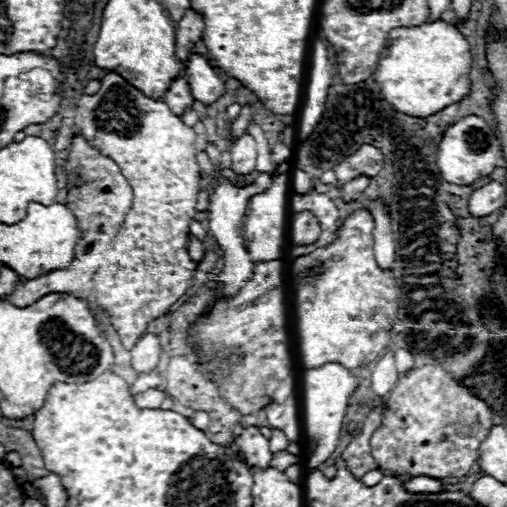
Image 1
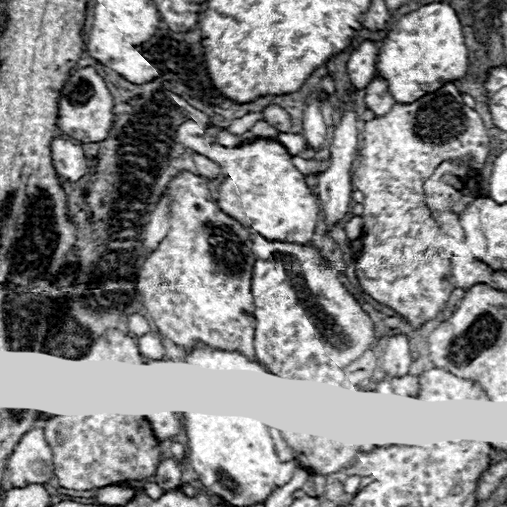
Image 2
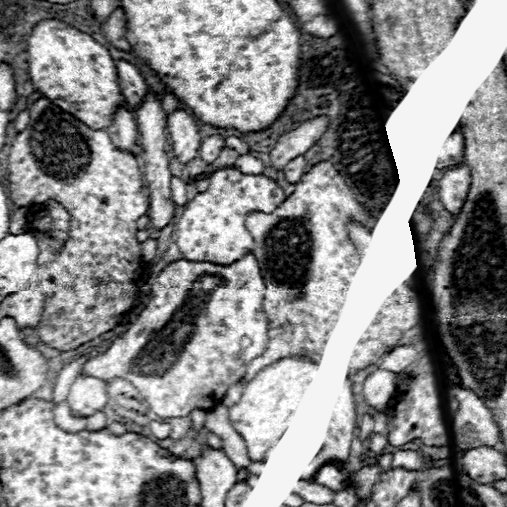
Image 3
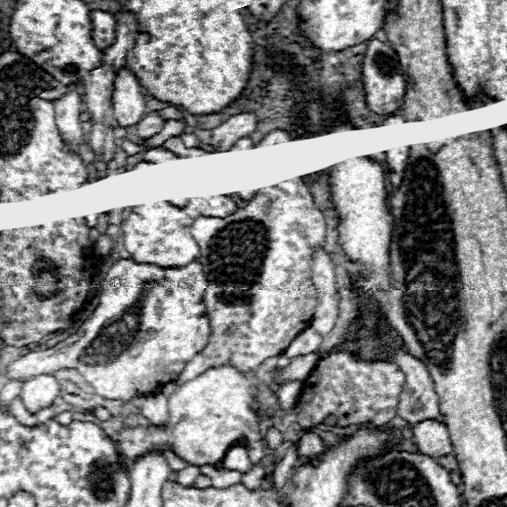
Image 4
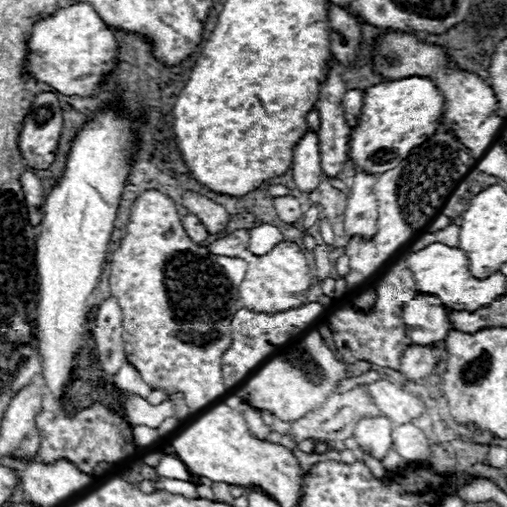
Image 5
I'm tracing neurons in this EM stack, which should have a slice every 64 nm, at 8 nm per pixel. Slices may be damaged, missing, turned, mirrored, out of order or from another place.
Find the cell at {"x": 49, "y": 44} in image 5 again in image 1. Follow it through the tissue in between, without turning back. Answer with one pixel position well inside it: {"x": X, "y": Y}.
{"x": 425, "y": 68}

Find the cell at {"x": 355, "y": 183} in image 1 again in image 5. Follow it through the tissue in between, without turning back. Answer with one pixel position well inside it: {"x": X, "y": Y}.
{"x": 195, "y": 230}

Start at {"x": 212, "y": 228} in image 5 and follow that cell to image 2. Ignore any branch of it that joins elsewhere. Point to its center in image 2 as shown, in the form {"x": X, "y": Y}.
{"x": 194, "y": 136}

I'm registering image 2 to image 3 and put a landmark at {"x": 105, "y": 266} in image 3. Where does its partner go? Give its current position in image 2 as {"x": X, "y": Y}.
{"x": 389, "y": 240}

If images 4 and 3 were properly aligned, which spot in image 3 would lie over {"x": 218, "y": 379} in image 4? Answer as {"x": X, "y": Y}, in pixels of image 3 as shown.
{"x": 279, "y": 382}

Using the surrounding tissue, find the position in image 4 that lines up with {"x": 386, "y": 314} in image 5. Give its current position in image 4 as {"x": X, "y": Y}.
{"x": 25, "y": 298}

